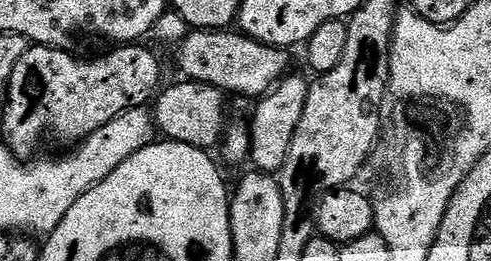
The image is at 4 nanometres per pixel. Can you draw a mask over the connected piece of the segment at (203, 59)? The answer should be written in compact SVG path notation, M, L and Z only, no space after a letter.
M195 29L177 44L179 67L192 83L213 85L231 95L248 95L252 101L266 96L288 74L288 52L255 40L235 29Z

